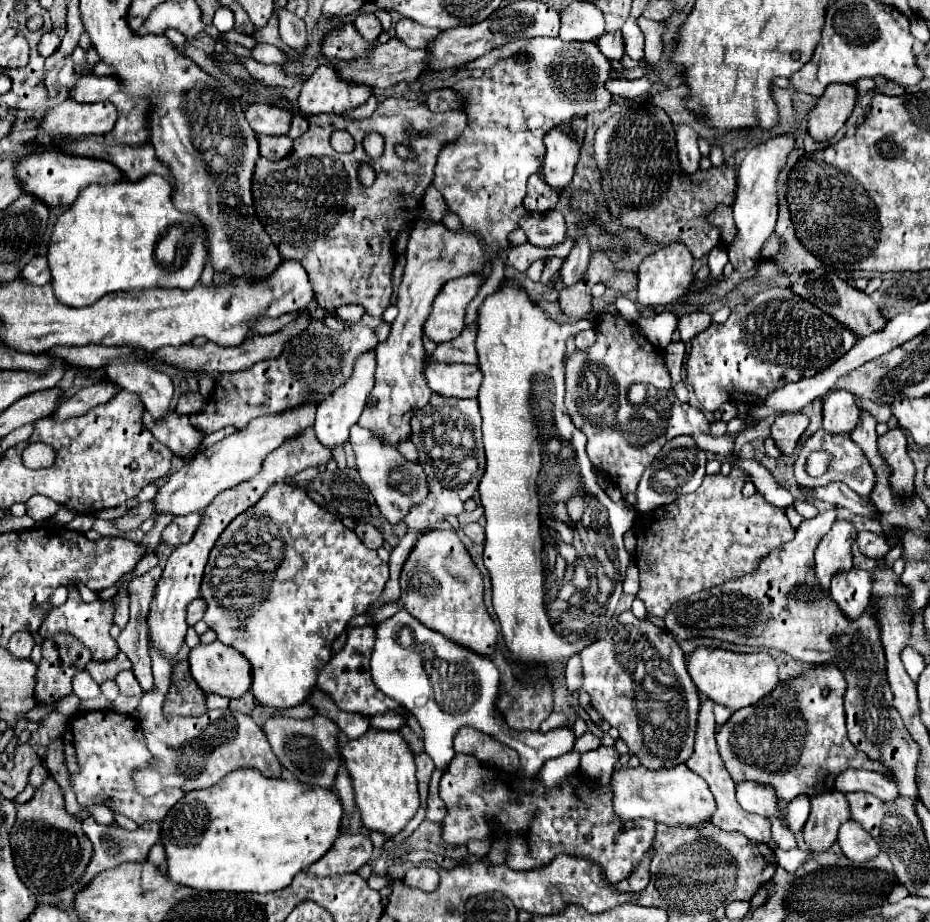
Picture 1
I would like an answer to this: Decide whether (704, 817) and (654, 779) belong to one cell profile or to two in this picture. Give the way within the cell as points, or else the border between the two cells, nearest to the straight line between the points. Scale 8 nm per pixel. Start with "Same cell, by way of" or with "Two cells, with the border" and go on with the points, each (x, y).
Same cell, by way of (683, 788)

